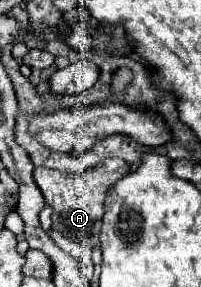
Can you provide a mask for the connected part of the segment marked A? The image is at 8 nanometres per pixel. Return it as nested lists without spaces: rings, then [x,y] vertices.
[[[107,158],[103,164],[97,164],[95,168],[87,170],[85,174],[63,174],[49,168],[35,168],[33,178],[39,186],[45,204],[53,208],[53,228],[59,230],[65,238],[85,244],[89,248],[99,246],[99,232],[101,232],[101,220],[103,220],[103,200],[107,194],[107,188],[111,188],[117,180],[127,176],[131,166],[125,160],[119,158]]]

